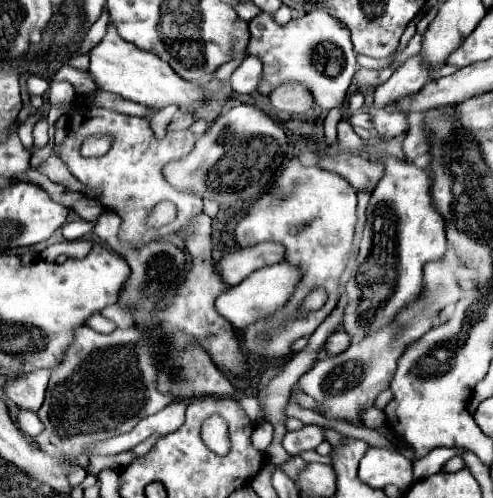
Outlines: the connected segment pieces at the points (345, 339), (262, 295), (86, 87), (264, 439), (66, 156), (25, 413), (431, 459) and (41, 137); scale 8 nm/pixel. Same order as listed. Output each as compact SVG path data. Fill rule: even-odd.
M344 330L334 332L334 336L330 336L330 340L326 340L326 348L330 354L340 354L350 346L350 336Z
M280 262L280 264L274 264L274 266L266 266L266 268L260 268L256 272L252 272L246 280L242 280L240 284L236 286L230 286L228 290L224 290L216 302L214 302L214 308L220 316L224 316L234 328L244 328L246 324L252 324L254 320L262 318L262 316L268 316L268 314L274 314L274 310L278 310L282 304L286 304L288 296L292 296L294 292L294 286L296 282L300 280L300 272L294 270L294 266L286 264L286 262Z
M67 64L56 73L54 81L70 82L77 94L88 95L96 90L96 85L87 71L77 70Z
M264 422L264 424L260 424L260 426L256 426L256 430L252 432L252 446L256 448L256 450L260 450L260 452L264 452L266 450L266 446L270 444L270 436L272 436L272 428Z
M86 105L74 108L70 116L68 138L62 144L60 158L68 164L70 172L82 184L102 190L100 192L102 196L98 198L102 206L110 206L118 210L124 224L124 228L120 228L122 240L132 244L144 244L178 232L184 224L190 222L190 218L194 218L202 210L202 200L198 194L176 190L162 174L168 162L184 158L194 148L194 144L196 144L196 136L190 130L166 130L166 136L158 138L150 128L148 118L126 116L116 110ZM90 134L112 134L114 136L112 148L100 158L84 158L80 154L80 144ZM158 202L172 202L178 210L176 220L166 228L148 226L148 216Z
M20 410L18 414L18 424L22 428L22 432L26 436L32 436L36 438L42 430L44 430L44 424L40 422L40 418L36 416L36 412L30 412L30 410Z
M438 447L430 451L423 458L416 460L413 463L413 478L414 481L422 480L431 475L440 472L442 466L462 452L462 448L447 448Z
M42 118L42 120L36 122L32 136L34 136L34 148L46 146L46 136L48 136L48 122L46 122L46 118Z

